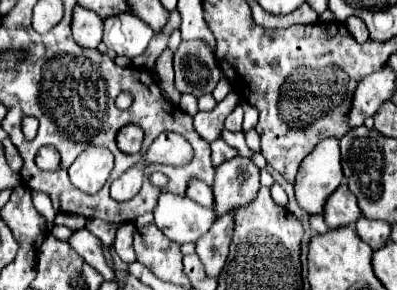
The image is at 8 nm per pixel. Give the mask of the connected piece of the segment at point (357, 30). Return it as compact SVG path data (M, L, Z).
M350 17L344 25L348 27L348 31L352 31L352 35L354 35L354 39L358 39L358 43L362 43L362 41L366 41L370 37L368 27L360 17Z

